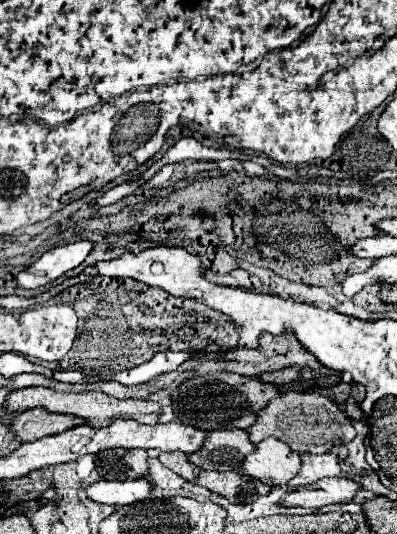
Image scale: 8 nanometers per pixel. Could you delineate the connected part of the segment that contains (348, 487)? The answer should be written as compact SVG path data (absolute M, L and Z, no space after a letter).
M323 478L315 484L297 488L295 492L283 498L285 506L305 506L305 508L321 508L327 504L343 504L353 502L355 494L363 490L361 484L349 478Z

